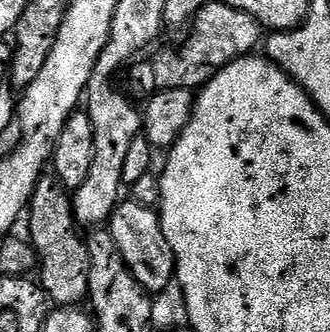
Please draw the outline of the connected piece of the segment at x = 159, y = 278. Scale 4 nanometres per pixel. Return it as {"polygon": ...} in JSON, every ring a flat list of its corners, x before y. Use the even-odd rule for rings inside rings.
{"polygon":[[134,200,120,201,111,214,109,229,117,249,121,252,121,260,129,268,129,272,149,292,163,290,176,281,175,253,169,248,169,240,165,240,163,225,159,219,158,209,150,210,145,204,137,204]]}

